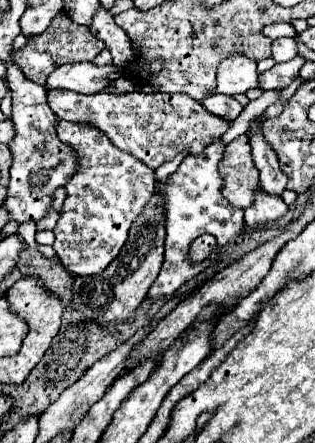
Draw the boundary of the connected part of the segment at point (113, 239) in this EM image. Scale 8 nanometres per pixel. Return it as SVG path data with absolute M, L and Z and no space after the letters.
M58 121L58 139L70 145L78 157L78 169L66 183L66 201L54 227L54 251L62 265L74 275L102 273L120 253L130 231L130 223L144 209L146 199L154 193L154 171L130 153L120 151L112 141L90 123Z

